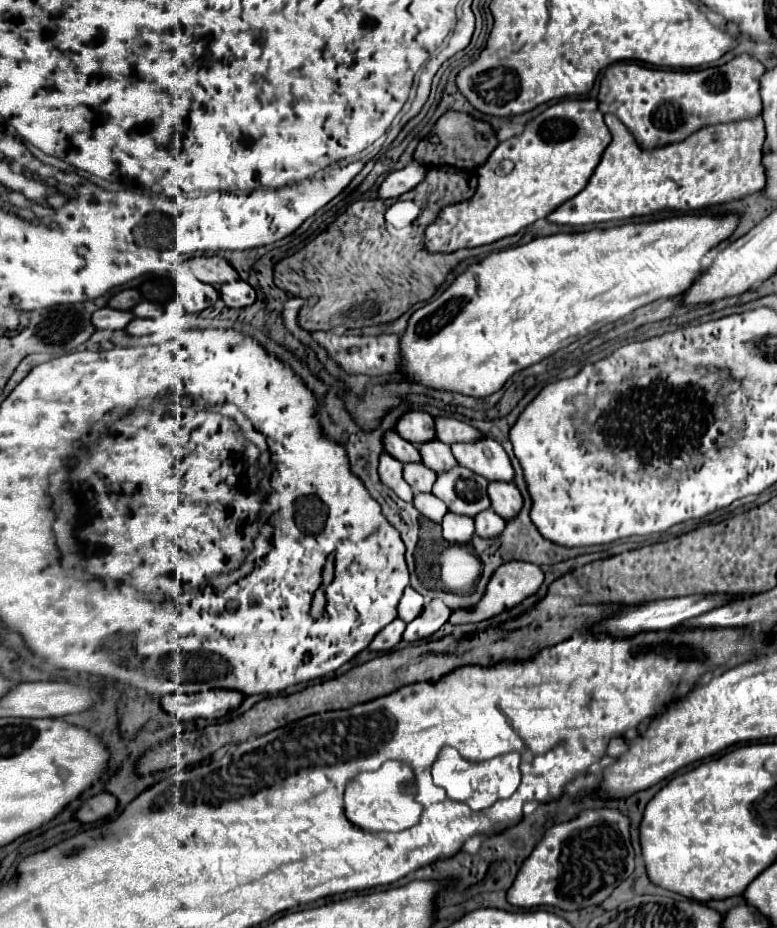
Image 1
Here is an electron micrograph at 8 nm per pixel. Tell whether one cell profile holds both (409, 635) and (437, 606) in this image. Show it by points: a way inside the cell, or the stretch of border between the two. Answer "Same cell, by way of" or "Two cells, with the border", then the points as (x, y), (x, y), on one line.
Same cell, by way of (414, 625), (425, 624)

